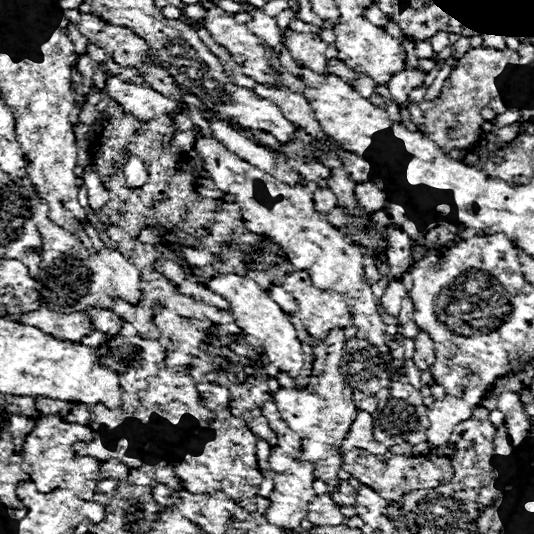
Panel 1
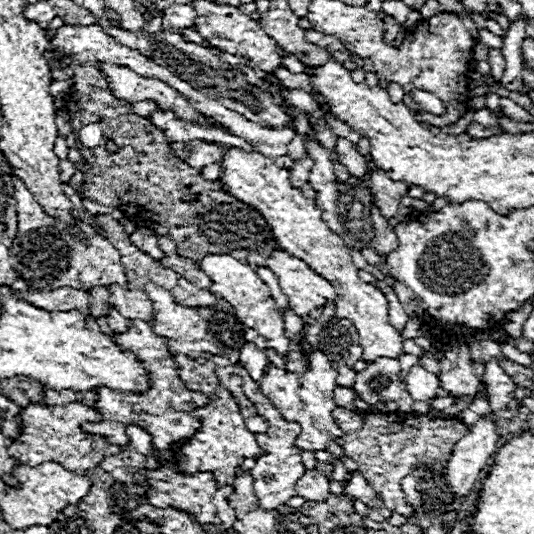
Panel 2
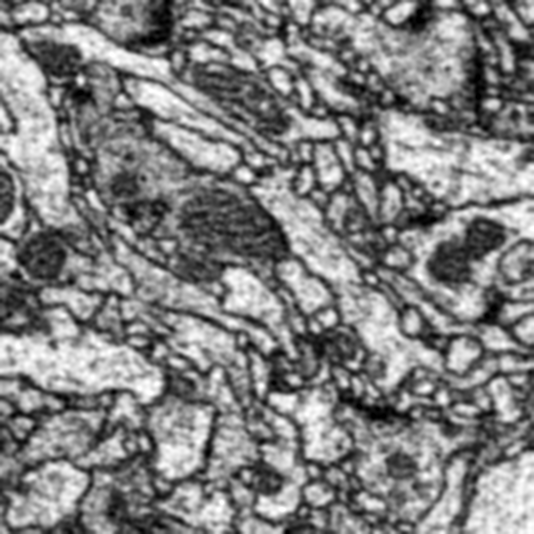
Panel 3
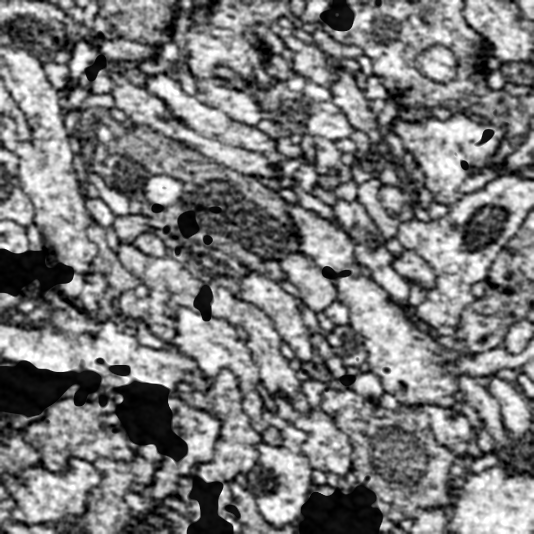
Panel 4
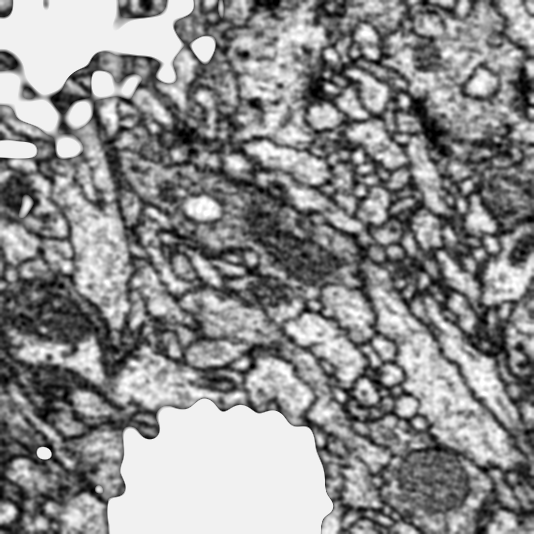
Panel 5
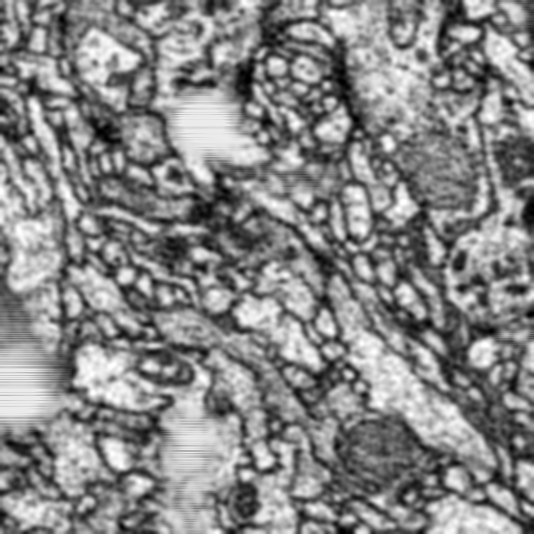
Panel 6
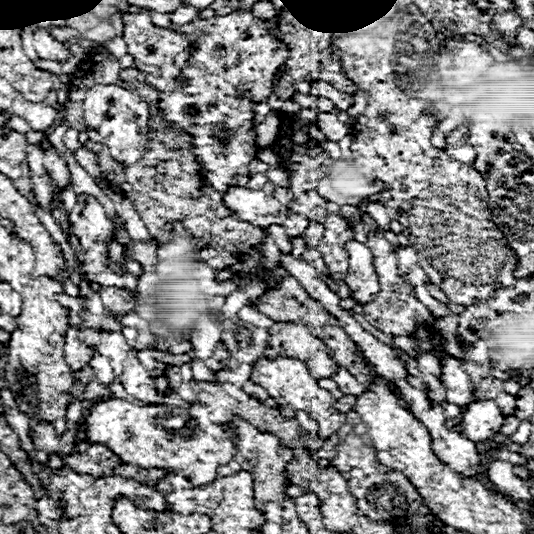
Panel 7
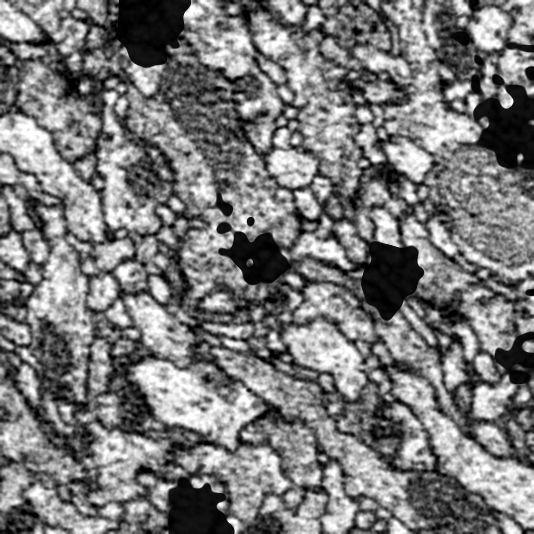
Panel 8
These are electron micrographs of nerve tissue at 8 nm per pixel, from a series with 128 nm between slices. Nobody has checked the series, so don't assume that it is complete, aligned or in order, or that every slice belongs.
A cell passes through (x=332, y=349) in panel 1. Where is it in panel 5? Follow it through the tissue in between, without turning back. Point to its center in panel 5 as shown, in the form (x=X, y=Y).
(x=362, y=490)

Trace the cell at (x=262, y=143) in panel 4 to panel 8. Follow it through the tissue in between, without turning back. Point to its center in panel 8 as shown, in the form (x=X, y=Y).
(x=294, y=171)

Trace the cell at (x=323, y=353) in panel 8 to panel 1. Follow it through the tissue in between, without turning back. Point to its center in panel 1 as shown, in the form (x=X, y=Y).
(x=256, y=312)

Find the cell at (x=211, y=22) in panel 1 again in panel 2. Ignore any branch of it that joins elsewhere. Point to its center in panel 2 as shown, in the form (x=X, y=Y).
(x=224, y=26)

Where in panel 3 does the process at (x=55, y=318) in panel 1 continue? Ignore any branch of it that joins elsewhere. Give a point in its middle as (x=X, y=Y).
(x=83, y=306)

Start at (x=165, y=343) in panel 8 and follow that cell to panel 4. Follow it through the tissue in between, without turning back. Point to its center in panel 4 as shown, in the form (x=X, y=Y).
(x=107, y=264)

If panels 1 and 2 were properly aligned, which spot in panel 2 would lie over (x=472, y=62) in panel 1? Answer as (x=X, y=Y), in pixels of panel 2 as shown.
(x=441, y=25)

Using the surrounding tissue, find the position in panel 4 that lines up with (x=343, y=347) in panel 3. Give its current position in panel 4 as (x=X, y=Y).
(x=342, y=338)

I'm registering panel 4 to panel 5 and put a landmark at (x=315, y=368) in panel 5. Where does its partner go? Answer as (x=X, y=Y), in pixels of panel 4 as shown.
(x=279, y=346)

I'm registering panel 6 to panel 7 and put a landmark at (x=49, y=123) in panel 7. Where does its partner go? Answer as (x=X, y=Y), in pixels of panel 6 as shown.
(x=42, y=71)

